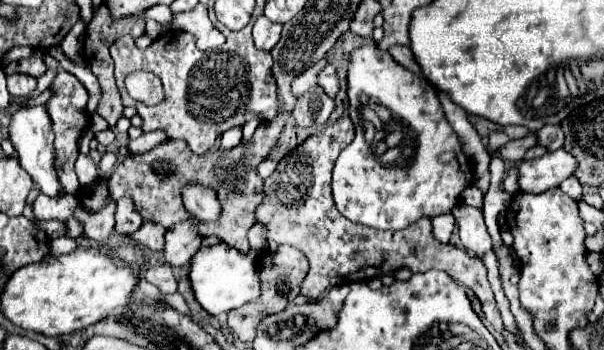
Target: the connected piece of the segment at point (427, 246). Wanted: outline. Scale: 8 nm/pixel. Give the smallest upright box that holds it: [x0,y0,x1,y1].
[256,118,504,334]

